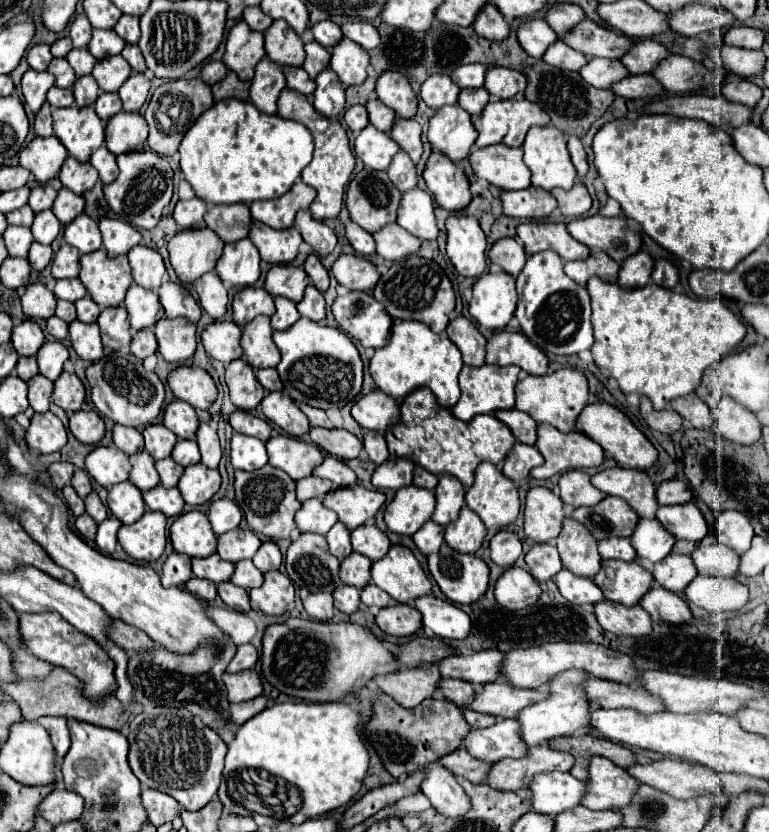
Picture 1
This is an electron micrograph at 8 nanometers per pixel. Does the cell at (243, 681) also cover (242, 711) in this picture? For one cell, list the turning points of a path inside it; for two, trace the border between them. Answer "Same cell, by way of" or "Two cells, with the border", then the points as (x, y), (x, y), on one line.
Two cells, with the border (229, 703), (247, 702), (262, 695)

